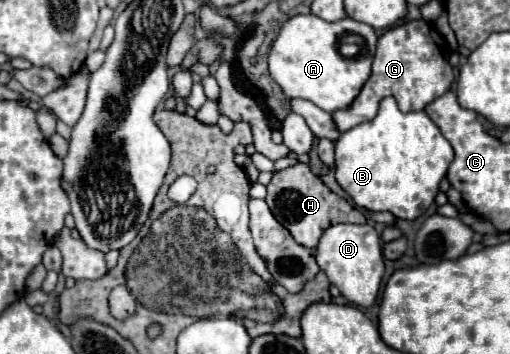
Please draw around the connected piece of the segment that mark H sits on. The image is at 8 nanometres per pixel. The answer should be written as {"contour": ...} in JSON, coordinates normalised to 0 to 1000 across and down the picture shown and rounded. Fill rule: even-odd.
{"contour":[[[580,460],[565,477],[537,489],[537,500],[525,523],[522,573],[533,596],[533,607],[541,613],[541,624],[549,636],[557,636],[573,658],[573,669],[596,698],[620,698],[635,647],[643,647],[647,636],[718,630],[714,602],[702,585],[686,579],[675,556],[663,556],[659,545],[651,545],[631,517],[631,506],[608,483],[608,472],[600,460]]]}

